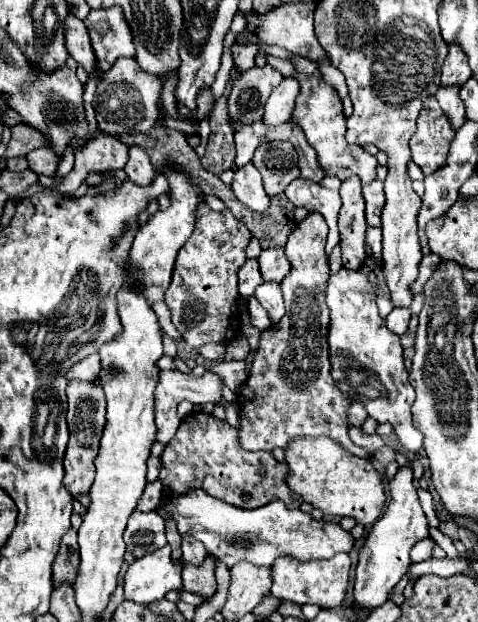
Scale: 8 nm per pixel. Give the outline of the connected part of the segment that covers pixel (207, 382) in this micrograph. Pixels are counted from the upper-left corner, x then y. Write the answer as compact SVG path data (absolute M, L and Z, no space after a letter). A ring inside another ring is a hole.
M160 371L158 373L158 383L156 383L156 393L154 393L154 417L156 417L156 441L158 443L170 443L170 439L174 437L178 425L180 425L180 417L178 417L178 403L180 401L190 401L190 403L216 403L220 401L220 385L222 379L210 371L206 371L202 377L194 377L192 373L180 373L180 371Z

